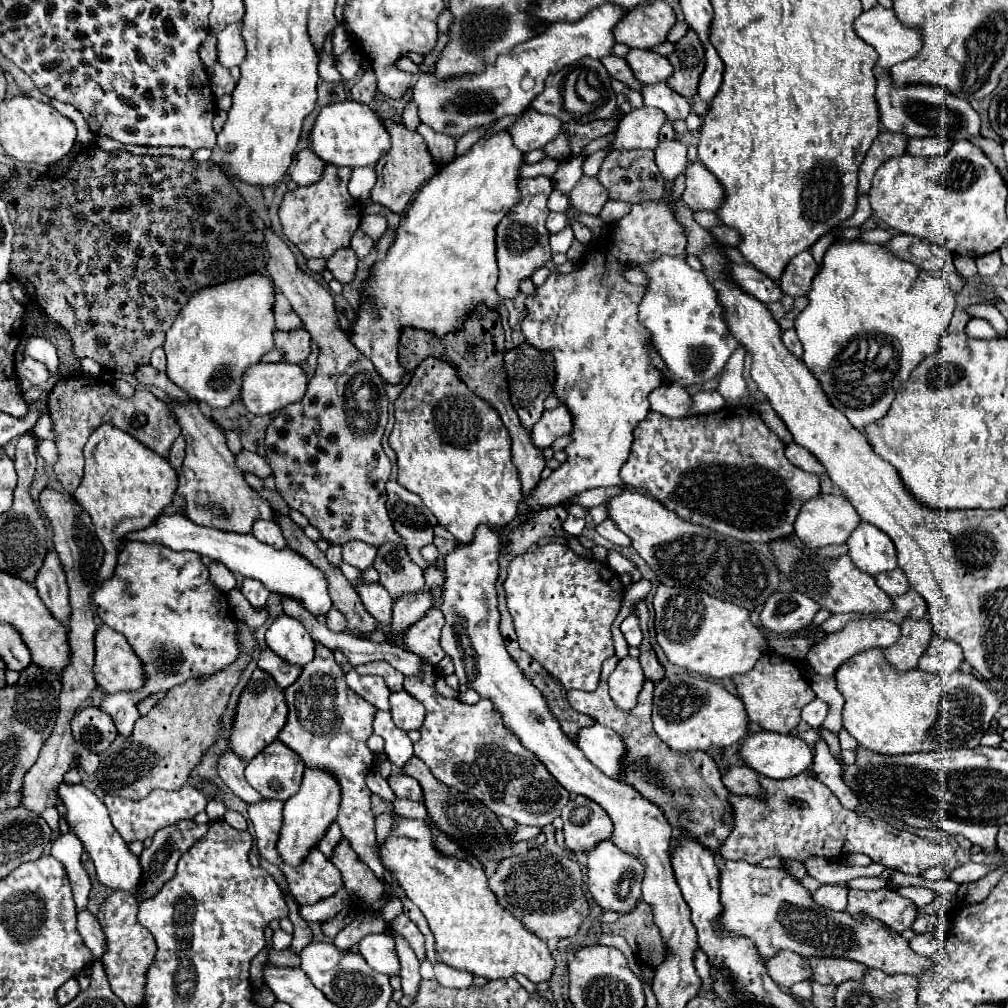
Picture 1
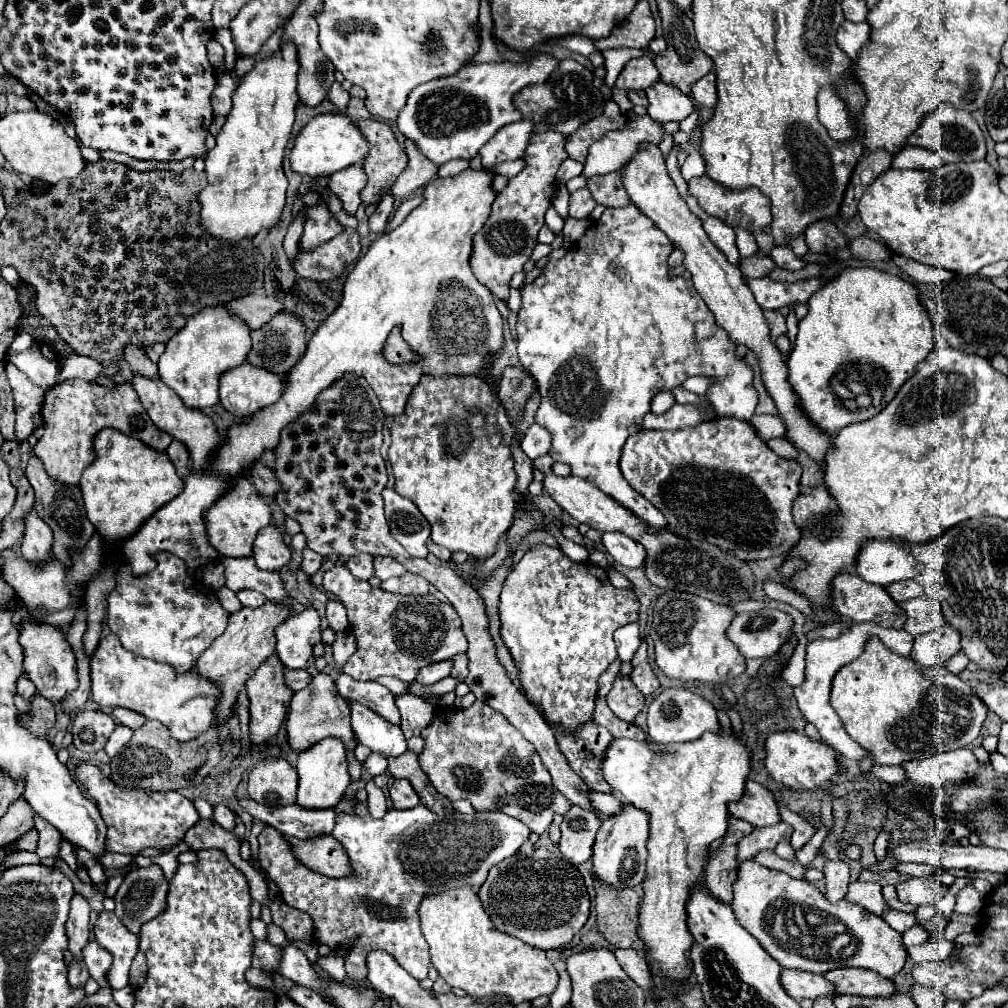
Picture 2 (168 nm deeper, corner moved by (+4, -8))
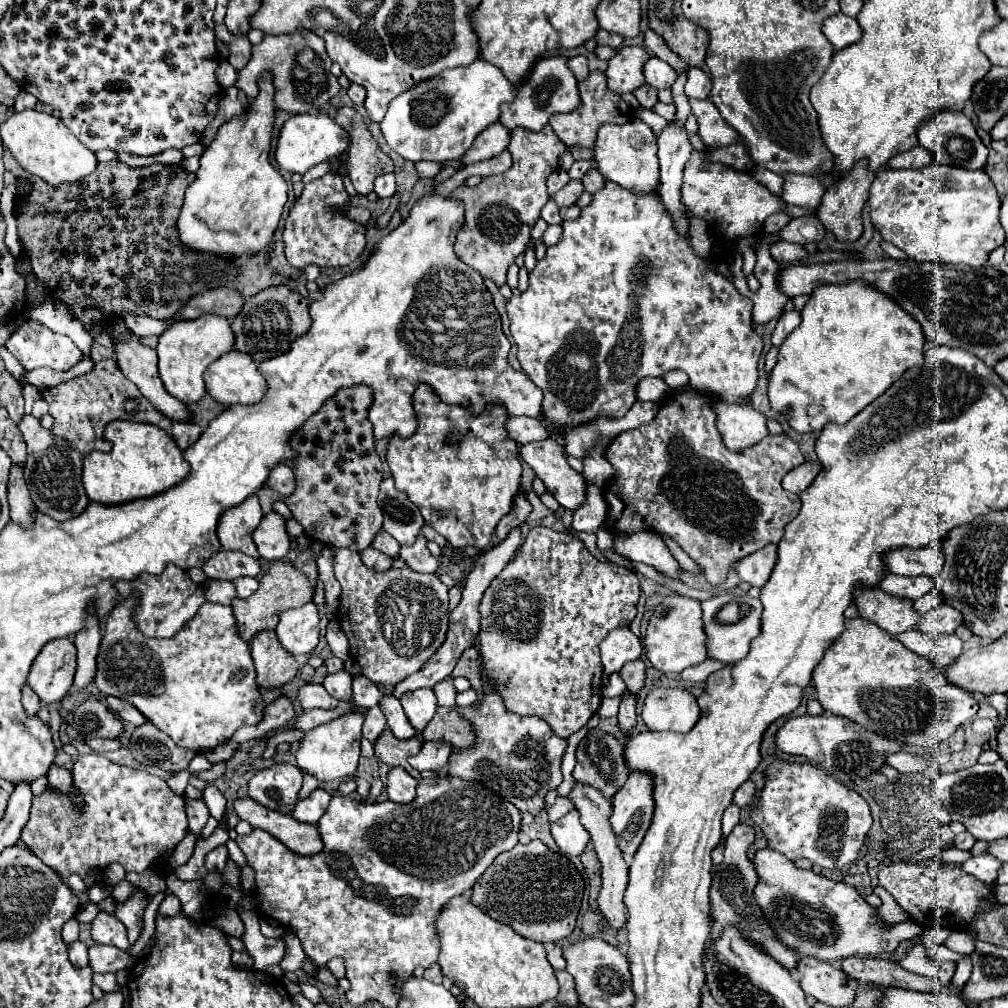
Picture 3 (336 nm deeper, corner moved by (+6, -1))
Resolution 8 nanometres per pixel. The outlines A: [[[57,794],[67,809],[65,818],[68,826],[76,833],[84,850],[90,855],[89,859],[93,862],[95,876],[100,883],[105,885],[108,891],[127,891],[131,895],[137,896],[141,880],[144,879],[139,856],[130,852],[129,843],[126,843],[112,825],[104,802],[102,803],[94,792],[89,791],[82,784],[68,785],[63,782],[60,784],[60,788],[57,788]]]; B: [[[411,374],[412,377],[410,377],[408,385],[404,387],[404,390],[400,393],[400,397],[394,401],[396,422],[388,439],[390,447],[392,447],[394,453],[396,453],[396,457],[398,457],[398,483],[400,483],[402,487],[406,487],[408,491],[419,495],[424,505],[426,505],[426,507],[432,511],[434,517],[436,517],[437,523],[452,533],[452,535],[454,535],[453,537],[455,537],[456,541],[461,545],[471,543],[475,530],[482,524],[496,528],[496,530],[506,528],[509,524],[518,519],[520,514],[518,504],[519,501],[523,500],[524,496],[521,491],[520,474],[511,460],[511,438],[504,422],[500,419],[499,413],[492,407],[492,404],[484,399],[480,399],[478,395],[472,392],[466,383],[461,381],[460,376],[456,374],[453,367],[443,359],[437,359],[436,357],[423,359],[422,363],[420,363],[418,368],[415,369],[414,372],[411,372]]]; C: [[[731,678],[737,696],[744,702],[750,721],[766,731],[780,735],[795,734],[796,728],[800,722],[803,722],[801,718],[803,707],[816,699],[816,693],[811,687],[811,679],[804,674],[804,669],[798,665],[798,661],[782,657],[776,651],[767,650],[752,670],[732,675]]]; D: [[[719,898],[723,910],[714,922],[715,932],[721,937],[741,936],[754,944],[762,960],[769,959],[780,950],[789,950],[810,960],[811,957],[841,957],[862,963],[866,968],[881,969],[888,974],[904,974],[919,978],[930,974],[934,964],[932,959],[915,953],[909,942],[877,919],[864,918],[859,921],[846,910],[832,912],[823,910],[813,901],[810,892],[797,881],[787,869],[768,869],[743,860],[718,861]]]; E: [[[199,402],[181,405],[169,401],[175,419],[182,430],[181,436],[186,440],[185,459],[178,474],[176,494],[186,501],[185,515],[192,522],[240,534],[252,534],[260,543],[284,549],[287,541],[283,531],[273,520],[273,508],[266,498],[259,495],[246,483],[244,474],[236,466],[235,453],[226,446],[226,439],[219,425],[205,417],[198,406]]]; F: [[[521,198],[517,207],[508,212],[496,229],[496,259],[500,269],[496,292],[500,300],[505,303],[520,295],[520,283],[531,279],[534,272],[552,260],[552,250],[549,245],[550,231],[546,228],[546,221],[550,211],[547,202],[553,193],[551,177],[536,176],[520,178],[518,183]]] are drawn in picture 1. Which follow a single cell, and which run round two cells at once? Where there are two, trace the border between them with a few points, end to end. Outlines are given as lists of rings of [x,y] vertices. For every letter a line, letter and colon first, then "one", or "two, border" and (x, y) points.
A: one
B: one
C: one
D: one
E: two, border (272, 519), (258, 519), (252, 525), (252, 533)
F: one

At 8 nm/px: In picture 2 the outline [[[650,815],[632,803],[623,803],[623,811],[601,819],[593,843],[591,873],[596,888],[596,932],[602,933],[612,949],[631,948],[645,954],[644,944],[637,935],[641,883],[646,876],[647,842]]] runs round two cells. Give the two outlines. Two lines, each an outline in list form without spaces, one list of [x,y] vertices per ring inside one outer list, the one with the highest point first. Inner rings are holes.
[[[623,803],[623,811],[611,818],[601,819],[600,829],[593,843],[591,873],[615,889],[638,889],[646,876],[647,842],[650,815],[632,803]]]
[[[593,877],[593,885],[596,888],[595,910],[597,927],[596,932],[602,933],[612,949],[631,948],[641,954],[645,954],[644,944],[637,935],[638,913],[641,898],[640,889],[626,887],[615,889],[614,886],[606,885],[601,879]]]

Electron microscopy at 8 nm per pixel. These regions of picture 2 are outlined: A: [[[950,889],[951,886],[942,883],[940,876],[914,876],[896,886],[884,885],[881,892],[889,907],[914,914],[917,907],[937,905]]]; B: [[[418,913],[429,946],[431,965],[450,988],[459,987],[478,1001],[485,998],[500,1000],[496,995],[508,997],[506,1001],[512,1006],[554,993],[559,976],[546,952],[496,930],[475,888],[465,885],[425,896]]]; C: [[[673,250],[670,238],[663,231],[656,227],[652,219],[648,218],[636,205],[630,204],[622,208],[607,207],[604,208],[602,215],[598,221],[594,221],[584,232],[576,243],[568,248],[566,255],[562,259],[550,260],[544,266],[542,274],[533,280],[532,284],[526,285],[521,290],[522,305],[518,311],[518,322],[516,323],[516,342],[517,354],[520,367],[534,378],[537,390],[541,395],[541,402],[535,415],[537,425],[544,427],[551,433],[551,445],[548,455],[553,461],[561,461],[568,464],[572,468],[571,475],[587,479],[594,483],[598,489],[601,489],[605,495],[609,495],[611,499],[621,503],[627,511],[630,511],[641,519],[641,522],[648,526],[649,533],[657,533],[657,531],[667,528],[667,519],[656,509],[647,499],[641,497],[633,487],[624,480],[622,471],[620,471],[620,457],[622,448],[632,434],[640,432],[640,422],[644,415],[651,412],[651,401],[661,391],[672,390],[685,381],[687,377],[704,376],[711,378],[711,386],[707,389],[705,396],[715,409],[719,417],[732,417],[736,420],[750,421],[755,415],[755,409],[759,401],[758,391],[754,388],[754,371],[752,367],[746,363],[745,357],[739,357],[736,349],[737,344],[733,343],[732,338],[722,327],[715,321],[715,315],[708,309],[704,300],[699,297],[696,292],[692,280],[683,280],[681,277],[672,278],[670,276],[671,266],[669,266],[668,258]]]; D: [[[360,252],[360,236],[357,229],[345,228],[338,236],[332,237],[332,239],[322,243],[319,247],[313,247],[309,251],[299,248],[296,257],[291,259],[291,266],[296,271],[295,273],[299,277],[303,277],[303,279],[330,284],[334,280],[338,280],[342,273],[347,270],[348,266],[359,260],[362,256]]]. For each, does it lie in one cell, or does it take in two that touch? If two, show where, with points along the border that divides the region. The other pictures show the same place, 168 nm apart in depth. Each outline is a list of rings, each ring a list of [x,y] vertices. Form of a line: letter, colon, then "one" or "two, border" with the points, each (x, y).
A: two, border (895, 886), (896, 897), (902, 902), (911, 903), (916, 907)
B: one
C: one
D: one

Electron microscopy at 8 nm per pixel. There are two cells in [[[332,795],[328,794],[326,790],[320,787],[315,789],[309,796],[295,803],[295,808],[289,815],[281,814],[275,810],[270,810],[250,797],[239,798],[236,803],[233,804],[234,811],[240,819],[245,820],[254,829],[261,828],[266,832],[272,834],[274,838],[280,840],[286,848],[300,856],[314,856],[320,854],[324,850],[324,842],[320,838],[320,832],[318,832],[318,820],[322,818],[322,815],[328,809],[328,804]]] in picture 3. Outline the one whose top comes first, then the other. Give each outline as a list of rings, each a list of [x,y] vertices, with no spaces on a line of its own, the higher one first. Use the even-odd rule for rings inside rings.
[[[318,787],[309,796],[295,803],[295,808],[289,815],[298,822],[318,824],[318,820],[328,809],[331,798],[332,795]]]
[[[250,797],[239,798],[233,808],[240,819],[254,829],[266,830],[296,855],[314,856],[324,850],[317,824],[298,822],[292,816],[270,810]]]

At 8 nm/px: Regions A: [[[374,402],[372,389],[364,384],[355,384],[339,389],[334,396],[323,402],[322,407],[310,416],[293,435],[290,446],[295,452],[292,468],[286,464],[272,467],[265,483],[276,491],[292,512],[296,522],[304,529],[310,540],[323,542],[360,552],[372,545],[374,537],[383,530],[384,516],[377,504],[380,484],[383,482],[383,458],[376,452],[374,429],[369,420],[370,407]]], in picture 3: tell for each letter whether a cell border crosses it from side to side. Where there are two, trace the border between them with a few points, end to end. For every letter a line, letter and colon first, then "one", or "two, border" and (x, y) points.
A: two, border (292, 468), (294, 486), (283, 499)

